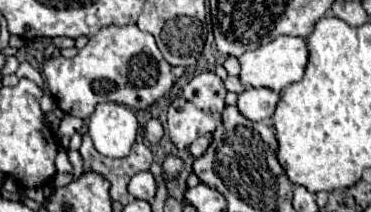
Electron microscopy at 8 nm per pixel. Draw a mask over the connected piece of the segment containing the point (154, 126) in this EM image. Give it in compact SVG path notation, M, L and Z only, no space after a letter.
M150 119L146 125L146 139L150 141L150 145L156 145L164 135L164 127L158 119Z

